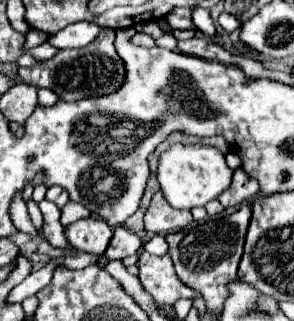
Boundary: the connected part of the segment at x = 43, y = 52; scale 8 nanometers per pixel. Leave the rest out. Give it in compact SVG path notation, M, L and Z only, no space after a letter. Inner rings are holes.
M45 42L45 44L37 46L35 50L29 50L29 54L31 54L35 60L47 60L47 58L51 58L53 54L57 54L57 48L53 48L49 42Z

